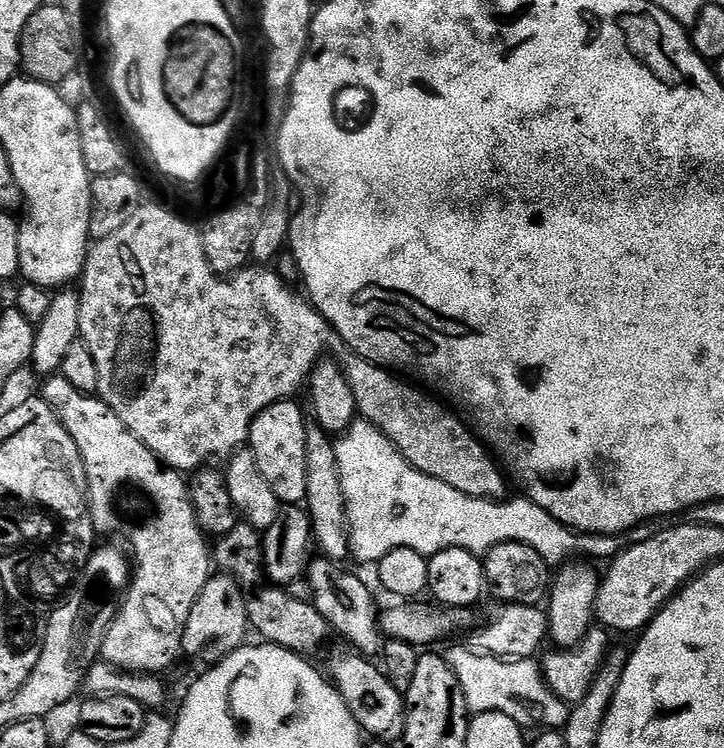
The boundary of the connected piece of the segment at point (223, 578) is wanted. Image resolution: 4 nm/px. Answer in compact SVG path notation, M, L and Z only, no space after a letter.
M227 574L209 576L194 610L184 627L184 637L180 643L183 655L193 656L203 666L215 666L225 660L236 648L245 643L244 635L249 635L248 601L245 589L239 580Z

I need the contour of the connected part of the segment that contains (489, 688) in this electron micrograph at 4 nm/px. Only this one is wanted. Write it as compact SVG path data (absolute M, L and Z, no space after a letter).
M467 646L450 649L446 659L464 691L469 713L506 714L506 718L514 718L525 730L560 730L568 720L569 705L552 693L535 659L510 661L499 656L481 656Z

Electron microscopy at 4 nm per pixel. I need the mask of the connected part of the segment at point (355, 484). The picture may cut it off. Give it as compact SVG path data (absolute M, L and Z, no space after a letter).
M363 418L357 419L356 423L341 432L335 446L342 478L342 494L346 498L348 511L348 550L353 561L361 560L364 564L375 565L383 556L390 554L390 550L399 548L409 548L430 558L444 548L461 548L483 554L502 542L522 542L534 546L550 566L559 566L577 557L587 558L592 562L610 562L618 554L622 554L622 550L630 550L630 546L638 546L638 542L654 538L654 534L658 534L662 527L660 520L647 520L630 530L609 536L593 532L578 533L558 522L558 518L554 518L546 510L538 508L530 498L508 498L501 502L467 496L454 490L454 486L446 486L446 482L438 482L438 478L430 478L419 472L396 449L394 442L386 438L386 434L379 432L370 421Z

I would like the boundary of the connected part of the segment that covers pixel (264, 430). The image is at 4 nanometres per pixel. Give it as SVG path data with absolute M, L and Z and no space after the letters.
M289 398L262 410L262 414L254 418L248 435L247 447L252 449L254 462L258 462L262 478L266 478L281 505L303 505L306 498L306 430L309 421L305 409L303 412L296 403L295 399Z

